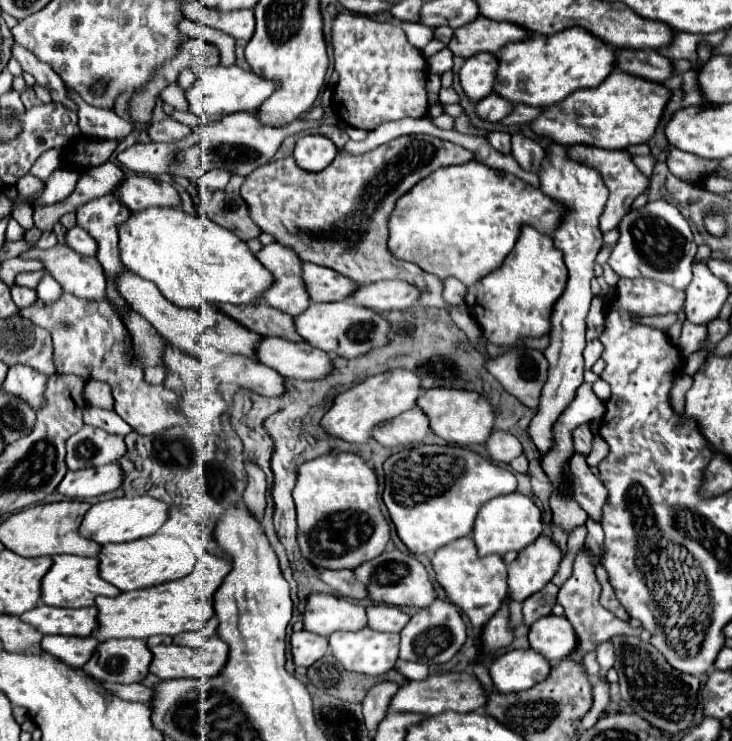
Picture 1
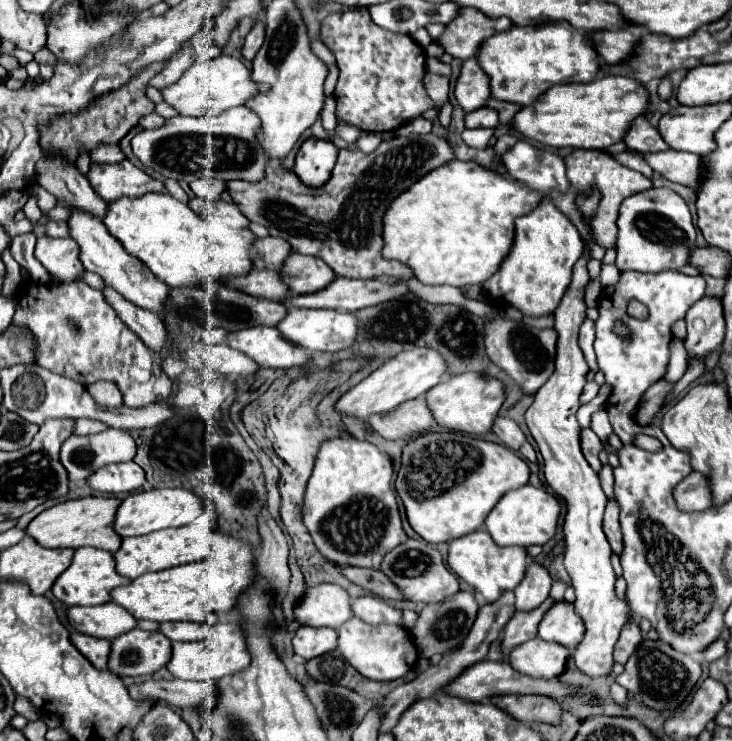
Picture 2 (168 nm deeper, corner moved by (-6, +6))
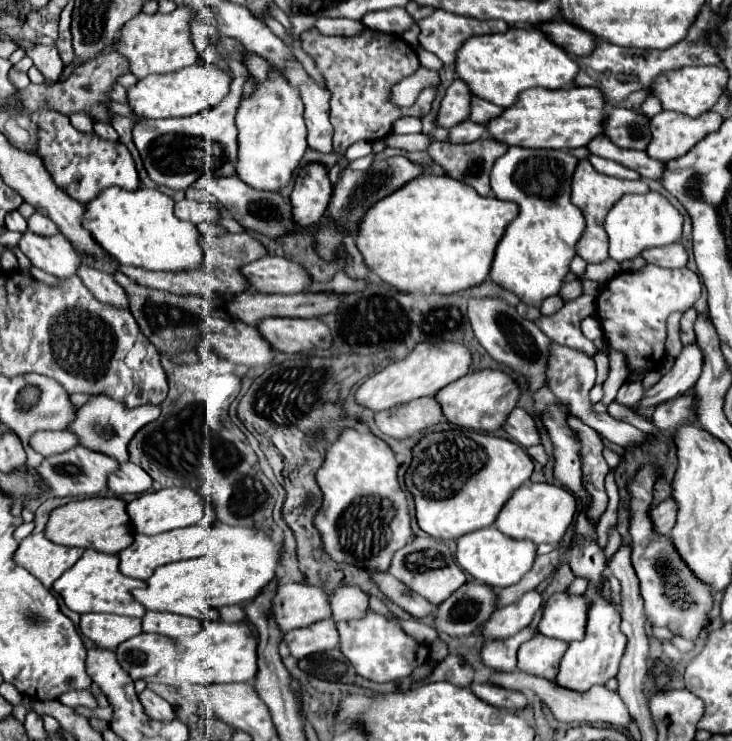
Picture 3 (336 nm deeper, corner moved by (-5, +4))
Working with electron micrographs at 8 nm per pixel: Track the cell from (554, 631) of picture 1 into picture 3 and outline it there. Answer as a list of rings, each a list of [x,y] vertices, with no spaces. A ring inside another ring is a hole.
[[[570,592],[552,594],[544,606],[538,630],[544,636],[558,638],[564,642],[582,640],[586,632],[588,610],[590,600],[586,596],[576,596]]]

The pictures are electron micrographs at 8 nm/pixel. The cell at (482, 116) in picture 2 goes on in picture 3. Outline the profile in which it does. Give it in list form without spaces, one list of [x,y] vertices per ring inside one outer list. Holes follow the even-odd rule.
[[[464,120],[462,124],[458,124],[458,126],[454,126],[450,130],[448,142],[452,142],[452,144],[466,144],[466,142],[480,140],[484,134],[486,134],[486,128],[482,124],[474,124],[470,120]]]

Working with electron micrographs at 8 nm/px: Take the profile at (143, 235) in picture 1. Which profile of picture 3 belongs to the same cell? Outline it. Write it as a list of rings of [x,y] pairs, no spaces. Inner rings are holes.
[[[110,186],[94,200],[84,204],[86,214],[82,226],[90,236],[120,264],[140,266],[146,270],[178,272],[198,268],[204,260],[200,248],[200,232],[194,224],[182,222],[174,216],[174,200],[158,190],[140,186],[138,190],[124,190]]]

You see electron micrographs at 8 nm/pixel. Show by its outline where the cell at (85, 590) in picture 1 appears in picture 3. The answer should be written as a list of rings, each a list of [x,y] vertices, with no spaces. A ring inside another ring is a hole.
[[[86,550],[82,554],[82,558],[70,570],[66,570],[66,574],[62,574],[54,582],[52,590],[56,594],[60,594],[64,598],[64,604],[70,610],[78,612],[78,614],[86,614],[86,612],[114,612],[114,614],[142,618],[146,608],[140,602],[136,602],[136,598],[132,596],[132,590],[134,588],[144,588],[146,582],[124,576],[120,572],[118,564],[120,564],[118,556]]]

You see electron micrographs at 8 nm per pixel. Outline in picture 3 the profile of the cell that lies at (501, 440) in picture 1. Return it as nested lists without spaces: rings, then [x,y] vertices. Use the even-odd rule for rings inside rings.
[[[516,406],[506,424],[504,424],[504,430],[508,432],[508,436],[518,442],[520,446],[524,448],[530,448],[530,446],[536,446],[540,444],[540,434],[538,434],[538,426],[536,426],[536,420],[520,406]]]

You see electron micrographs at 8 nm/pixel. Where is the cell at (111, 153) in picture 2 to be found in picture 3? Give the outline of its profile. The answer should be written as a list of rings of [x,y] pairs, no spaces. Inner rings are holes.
[[[96,122],[96,124],[94,124],[94,132],[96,132],[100,138],[104,138],[104,140],[118,140],[116,130],[114,130],[112,126],[108,126],[106,122]]]

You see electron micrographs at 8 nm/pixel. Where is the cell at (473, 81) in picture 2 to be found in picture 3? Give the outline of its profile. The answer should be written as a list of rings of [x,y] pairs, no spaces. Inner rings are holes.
[[[454,80],[452,86],[446,90],[446,96],[440,104],[436,126],[450,130],[452,126],[468,120],[470,98],[472,98],[472,92],[468,90],[468,86],[462,80]]]

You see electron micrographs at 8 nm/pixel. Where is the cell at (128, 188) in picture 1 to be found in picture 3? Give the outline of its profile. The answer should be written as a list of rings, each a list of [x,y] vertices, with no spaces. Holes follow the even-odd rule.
[[[36,110],[30,114],[30,120],[34,126],[38,126],[36,148],[46,170],[50,172],[56,186],[70,194],[70,198],[76,202],[86,204],[108,186],[120,186],[124,190],[136,190],[140,186],[134,160],[120,140],[104,140],[94,132],[82,134],[68,122],[68,116],[56,110]]]

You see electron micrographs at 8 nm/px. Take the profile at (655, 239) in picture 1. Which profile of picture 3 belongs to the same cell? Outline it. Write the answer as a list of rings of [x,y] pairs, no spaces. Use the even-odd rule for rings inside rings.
[[[658,192],[628,194],[620,198],[610,208],[604,226],[610,238],[610,258],[614,258],[616,262],[636,258],[644,248],[664,246],[682,238],[682,214]]]

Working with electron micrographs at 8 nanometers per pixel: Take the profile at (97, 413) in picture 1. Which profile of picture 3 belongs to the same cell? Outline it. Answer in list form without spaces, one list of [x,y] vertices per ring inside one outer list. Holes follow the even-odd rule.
[[[58,430],[58,432],[34,432],[28,440],[30,448],[34,448],[38,454],[42,454],[44,458],[54,456],[54,454],[62,454],[70,448],[74,448],[78,442],[74,442],[72,434],[66,434],[66,430]]]

